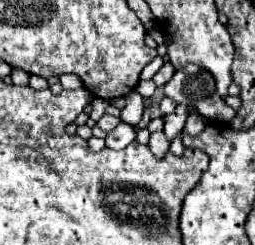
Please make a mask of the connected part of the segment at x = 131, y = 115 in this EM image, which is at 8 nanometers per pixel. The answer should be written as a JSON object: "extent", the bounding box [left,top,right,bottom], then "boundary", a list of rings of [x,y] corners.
{"extent":[121,89,144,126],"boundary":[[[133,89],[131,93],[125,97],[125,101],[127,101],[127,105],[125,105],[123,113],[121,113],[121,121],[137,126],[144,111],[143,97]]]}

